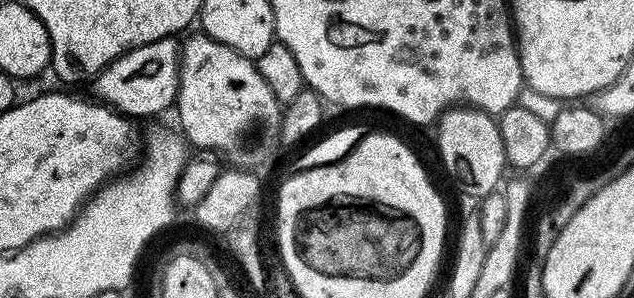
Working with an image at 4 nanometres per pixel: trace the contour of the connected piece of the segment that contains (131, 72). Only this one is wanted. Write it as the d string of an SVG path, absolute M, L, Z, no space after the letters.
M164 37L155 43L135 47L107 67L103 67L101 72L92 78L92 96L102 105L108 105L130 119L153 117L164 109L174 108L180 74L181 45L178 38Z

